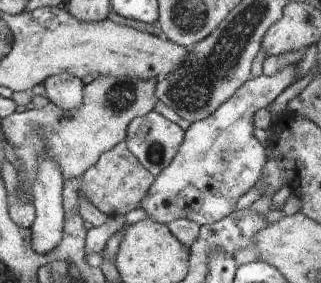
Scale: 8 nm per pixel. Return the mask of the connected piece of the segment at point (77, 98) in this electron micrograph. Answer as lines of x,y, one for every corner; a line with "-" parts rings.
62,72
48,77
44,84
49,102
54,102
65,114
82,106
85,85
78,76

